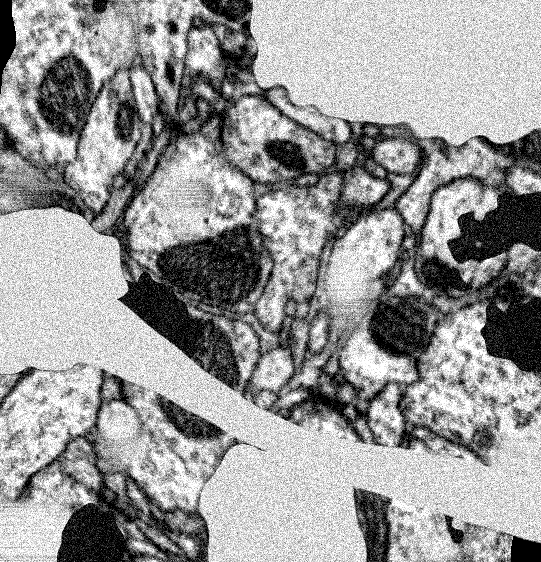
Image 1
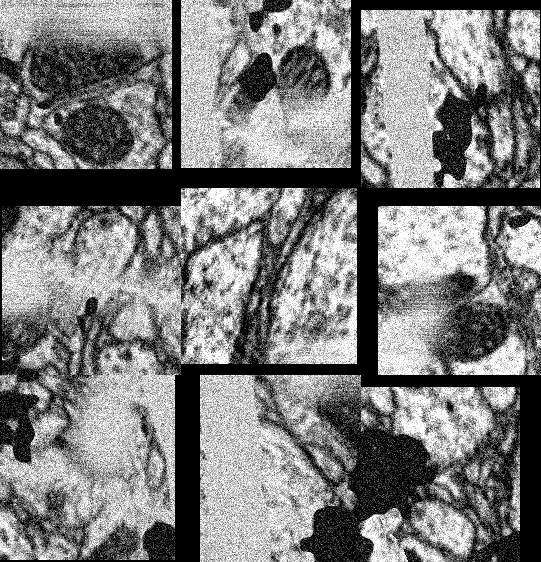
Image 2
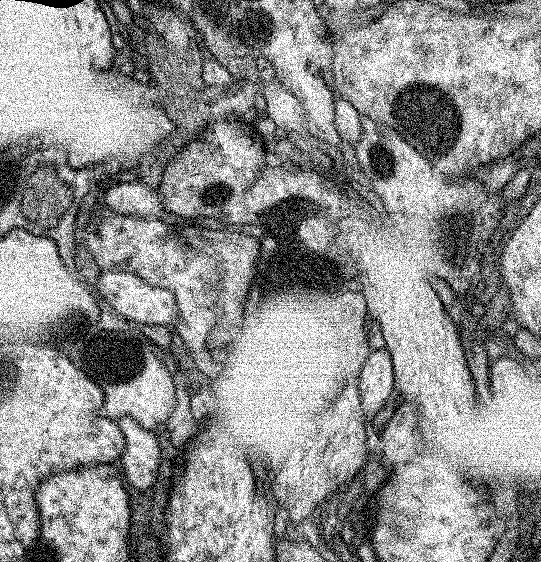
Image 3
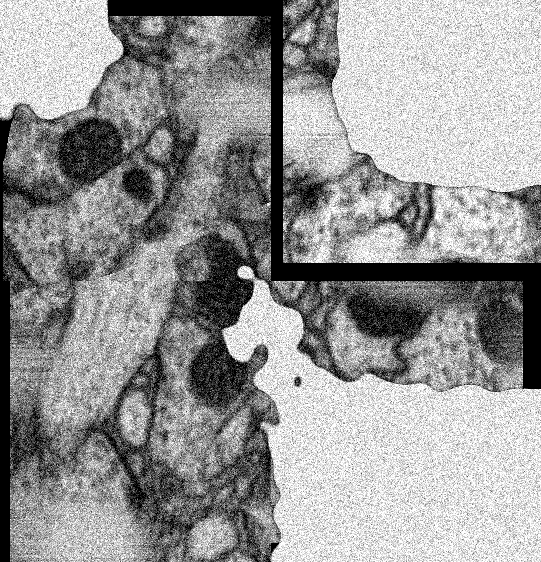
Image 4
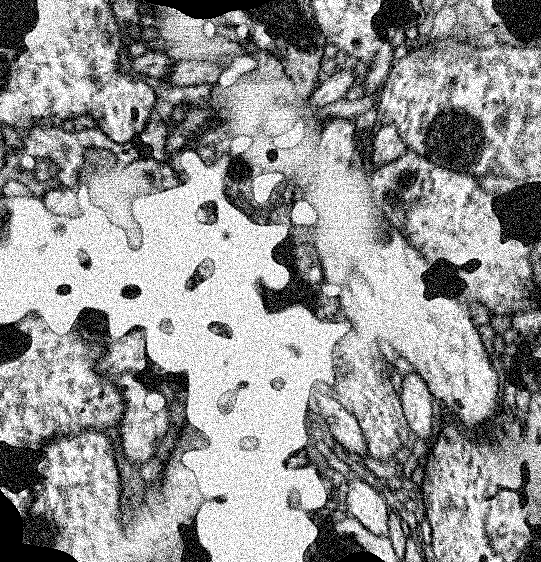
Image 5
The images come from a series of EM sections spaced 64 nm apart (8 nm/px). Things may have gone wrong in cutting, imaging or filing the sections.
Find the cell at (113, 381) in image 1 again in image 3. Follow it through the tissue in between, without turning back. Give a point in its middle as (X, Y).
(377, 341)

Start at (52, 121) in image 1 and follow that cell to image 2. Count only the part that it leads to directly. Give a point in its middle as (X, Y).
(339, 61)

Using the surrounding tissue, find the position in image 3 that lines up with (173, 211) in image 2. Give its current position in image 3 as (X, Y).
(167, 93)

